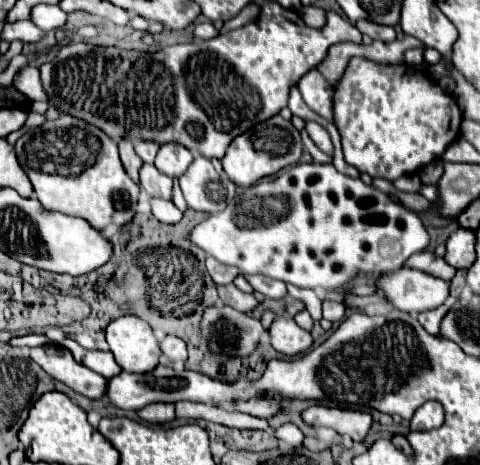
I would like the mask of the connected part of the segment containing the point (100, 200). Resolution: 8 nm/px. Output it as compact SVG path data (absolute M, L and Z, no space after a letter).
M60 115L54 121L46 121L36 129L28 129L16 143L16 157L28 179L32 181L34 193L44 209L62 211L74 217L86 219L94 229L104 229L106 225L126 225L136 213L138 185L124 173L122 161L118 157L118 145L100 129L68 115Z

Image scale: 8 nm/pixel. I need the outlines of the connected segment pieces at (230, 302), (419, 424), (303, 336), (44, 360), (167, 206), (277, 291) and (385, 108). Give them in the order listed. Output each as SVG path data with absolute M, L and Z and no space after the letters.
M218 285L216 289L218 289L218 295L224 301L224 305L234 307L238 311L252 311L258 305L254 295L248 295L244 291L240 291L236 285L226 285L226 287Z
M428 401L414 413L410 429L412 431L430 431L430 429L438 429L442 423L444 423L442 405L436 401Z
M278 317L272 327L268 329L270 333L270 343L272 347L288 357L294 357L298 353L304 353L312 345L312 337L306 329L298 327L294 319L290 317Z
M60 345L34 347L30 349L30 359L36 361L52 379L68 385L76 393L90 399L100 399L100 393L104 393L106 377L100 377L92 369L74 361L72 353Z
M150 199L150 205L152 205L152 213L164 223L178 223L182 219L182 211L172 201Z
M244 275L251 284L254 291L260 292L264 296L272 299L281 299L287 294L286 284L279 280L274 280L264 275Z
M352 57L334 93L334 119L342 137L344 159L370 177L394 181L406 173L416 173L428 161L440 159L444 149L458 137L462 113L456 101L444 93L424 71L422 77L408 77L406 65L382 65L364 57Z

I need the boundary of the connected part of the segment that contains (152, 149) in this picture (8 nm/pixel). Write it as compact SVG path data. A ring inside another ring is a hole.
M136 141L134 143L134 151L144 163L154 163L158 149L160 149L160 145L156 145L154 141Z

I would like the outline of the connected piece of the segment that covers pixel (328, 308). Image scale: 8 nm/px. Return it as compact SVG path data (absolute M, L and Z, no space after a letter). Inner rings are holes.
M332 301L322 303L322 313L324 313L324 319L328 319L328 321L342 321L344 311L346 311L346 307L342 303L332 303Z

